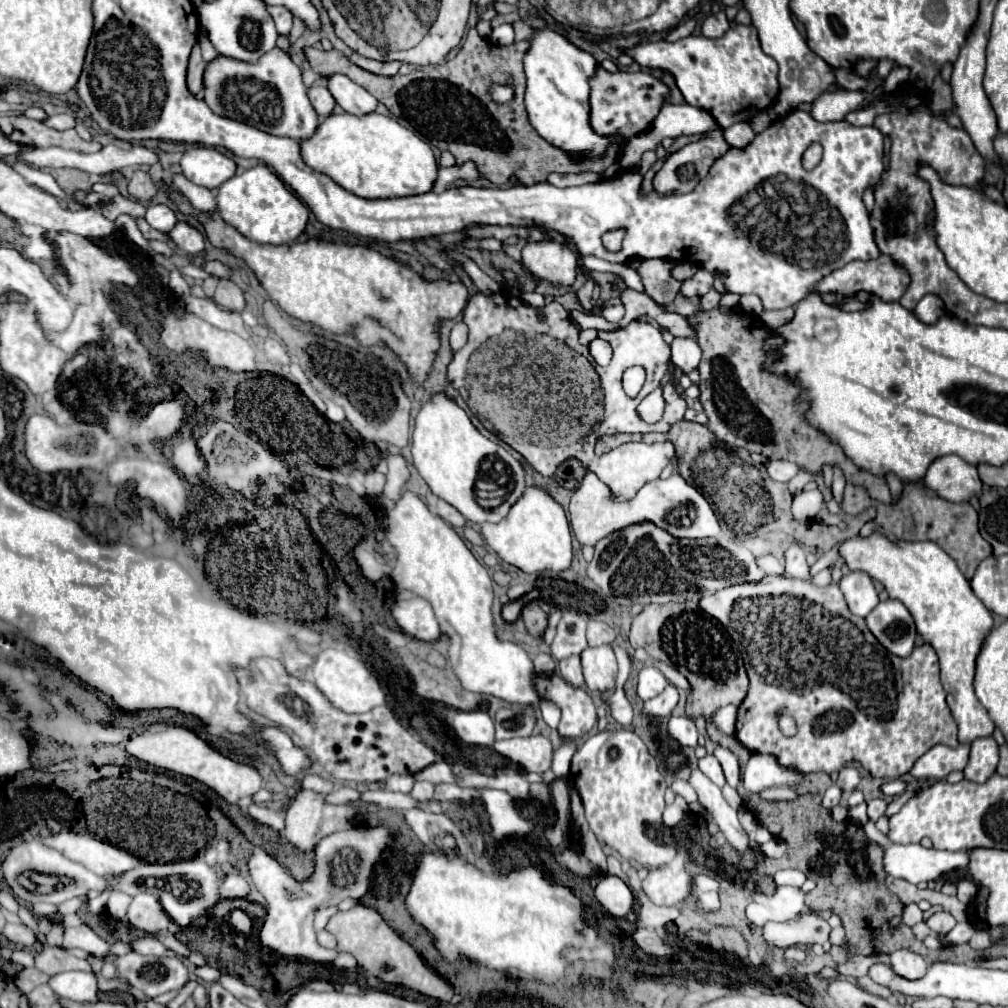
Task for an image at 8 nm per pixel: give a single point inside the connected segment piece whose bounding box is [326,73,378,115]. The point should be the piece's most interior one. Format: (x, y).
(353, 99)

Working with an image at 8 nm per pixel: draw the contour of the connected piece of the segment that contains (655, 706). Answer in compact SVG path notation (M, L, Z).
M668 685L658 697L654 697L654 699L650 699L650 701L644 703L644 711L646 711L648 715L668 717L668 715L674 711L674 707L678 705L678 699L680 699L678 689L676 689L674 685Z

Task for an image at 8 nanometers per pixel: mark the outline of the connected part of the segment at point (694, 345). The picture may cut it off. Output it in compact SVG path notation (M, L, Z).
M674 337L672 341L672 363L682 369L684 373L690 373L698 367L702 357L700 345L696 337Z

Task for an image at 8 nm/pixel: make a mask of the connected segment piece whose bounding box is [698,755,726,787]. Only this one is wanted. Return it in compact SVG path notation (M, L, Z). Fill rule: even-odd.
M706 755L704 759L700 759L700 761L698 761L698 767L700 767L700 771L702 771L706 777L710 777L718 787L724 787L726 779L724 779L722 767L720 767L720 763L718 763L718 759L716 759L714 755Z

